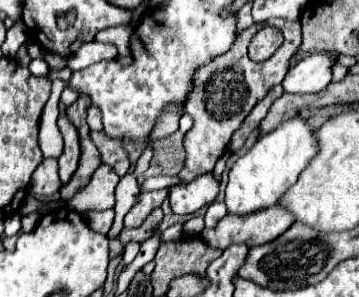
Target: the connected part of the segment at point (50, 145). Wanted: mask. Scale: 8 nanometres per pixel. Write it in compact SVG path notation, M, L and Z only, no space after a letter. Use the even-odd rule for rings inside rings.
M58 78L52 82L52 94L40 118L40 148L44 158L58 158L62 154L62 134L56 126L56 120L58 120L58 102L64 88L66 88L64 80Z

